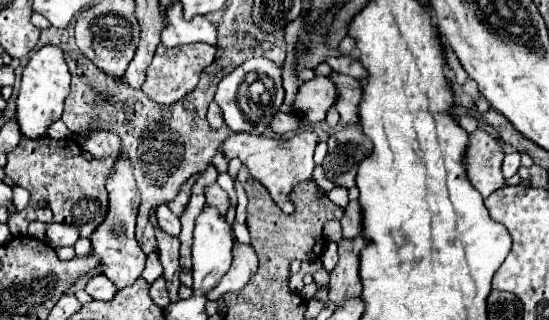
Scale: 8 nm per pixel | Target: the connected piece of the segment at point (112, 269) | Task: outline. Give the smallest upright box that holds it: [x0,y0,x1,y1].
[91,154,145,288]

